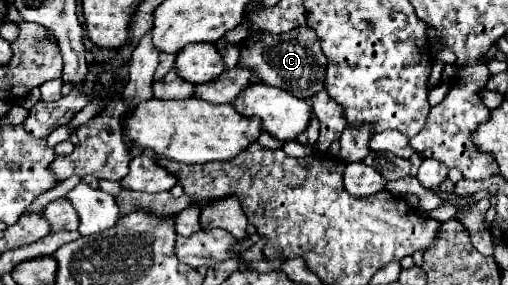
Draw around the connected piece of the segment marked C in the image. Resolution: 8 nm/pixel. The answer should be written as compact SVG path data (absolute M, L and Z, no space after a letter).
M298 26L284 34L256 34L238 44L238 66L252 70L252 80L278 86L296 98L310 98L324 88L324 54L316 44L316 34L308 26Z

